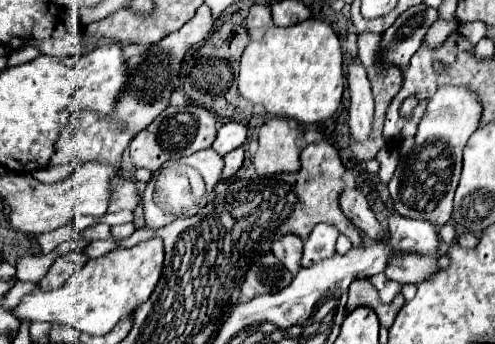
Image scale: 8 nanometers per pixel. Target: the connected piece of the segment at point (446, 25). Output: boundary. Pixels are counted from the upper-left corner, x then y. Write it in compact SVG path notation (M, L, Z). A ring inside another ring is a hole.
M438 18L434 22L434 26L430 26L428 34L424 36L424 44L428 44L432 50L436 50L438 46L442 46L442 42L446 42L446 38L450 34L454 34L458 30L458 22L450 22L450 20L444 20L444 18Z

